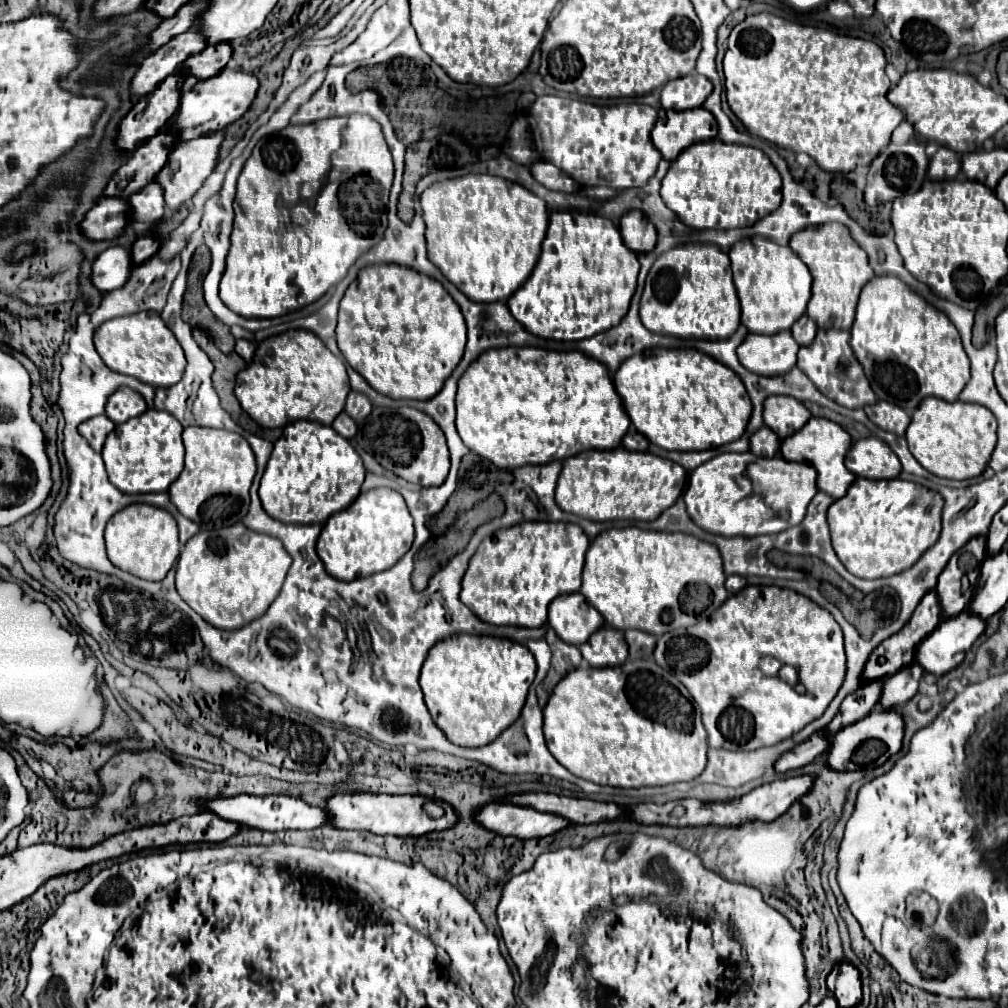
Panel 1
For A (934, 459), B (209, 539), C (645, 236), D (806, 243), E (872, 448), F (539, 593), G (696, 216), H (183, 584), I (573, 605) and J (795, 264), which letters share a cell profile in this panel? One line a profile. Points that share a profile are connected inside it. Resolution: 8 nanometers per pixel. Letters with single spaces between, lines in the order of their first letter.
A
B H
C
D
E
F
G
I
J

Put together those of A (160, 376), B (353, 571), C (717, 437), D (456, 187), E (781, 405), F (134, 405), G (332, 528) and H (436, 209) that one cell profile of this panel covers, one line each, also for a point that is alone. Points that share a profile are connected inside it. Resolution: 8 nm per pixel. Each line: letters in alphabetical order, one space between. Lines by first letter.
A
B G
C
D H
E
F

